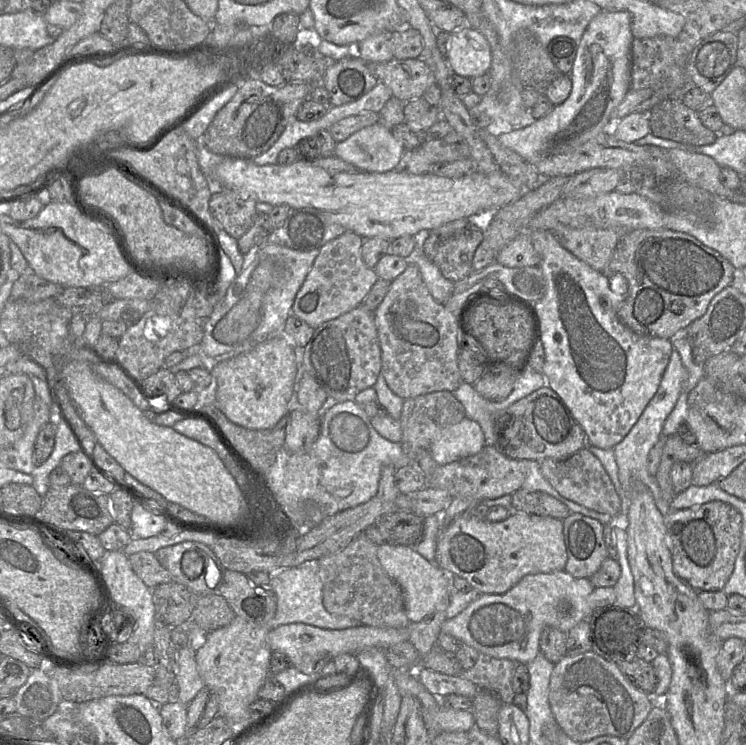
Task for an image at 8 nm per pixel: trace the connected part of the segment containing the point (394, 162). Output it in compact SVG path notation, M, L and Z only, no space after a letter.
M376 123L338 142L334 156L351 163L359 171L384 173L396 168L404 152L404 146L391 130Z

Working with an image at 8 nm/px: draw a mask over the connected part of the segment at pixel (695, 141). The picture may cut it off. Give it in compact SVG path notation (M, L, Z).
M676 97L662 100L648 114L651 134L691 146L711 145L718 133L705 127L695 111Z

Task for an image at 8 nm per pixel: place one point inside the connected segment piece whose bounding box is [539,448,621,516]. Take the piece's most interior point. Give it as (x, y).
(581, 478)

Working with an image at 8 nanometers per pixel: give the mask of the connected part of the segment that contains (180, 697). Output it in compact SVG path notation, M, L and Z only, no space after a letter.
M186 646L179 650L177 659L177 700L188 705L197 693L204 687L195 660L195 651Z

